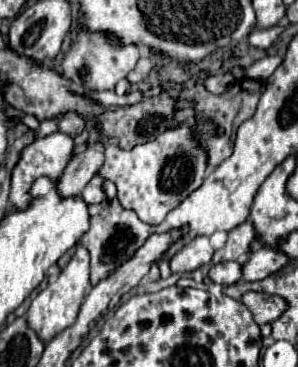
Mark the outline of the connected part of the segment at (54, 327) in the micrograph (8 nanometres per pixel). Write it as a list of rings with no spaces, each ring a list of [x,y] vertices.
[[[78,245],[74,257],[70,259],[70,263],[62,269],[62,273],[58,275],[58,279],[54,283],[50,283],[46,289],[42,289],[30,303],[30,309],[26,313],[26,321],[30,323],[30,329],[36,331],[36,335],[42,339],[42,343],[48,343],[50,339],[54,339],[60,331],[64,331],[66,327],[70,327],[80,311],[80,305],[86,297],[86,293],[90,291],[90,267],[88,267],[88,251]]]

